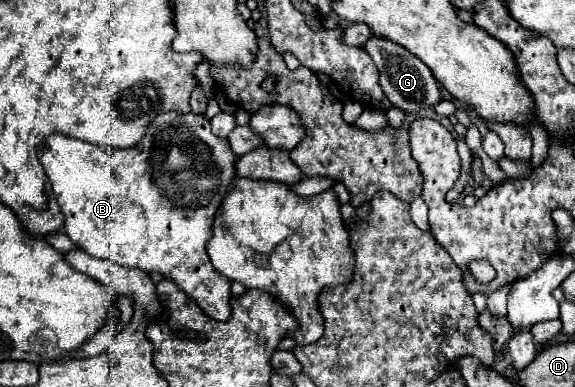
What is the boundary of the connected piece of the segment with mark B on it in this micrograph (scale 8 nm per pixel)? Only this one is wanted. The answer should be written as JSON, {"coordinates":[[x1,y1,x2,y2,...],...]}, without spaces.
{"coordinates":[[175,110,159,114,149,124,145,136,131,148,97,146,57,132,37,146,37,156,45,166,59,206,63,206,61,212,65,216,65,234,73,240,75,246,97,258,113,260,121,266,159,272,173,280,187,296,191,296,209,318,229,318,231,282,213,268,205,252,205,244,211,238,213,216,227,192,233,188,233,180,237,176,237,154,233,154,225,138,219,138,211,132,205,114,183,114]]}

